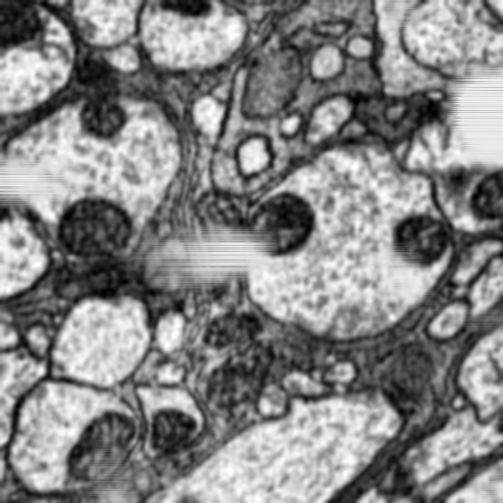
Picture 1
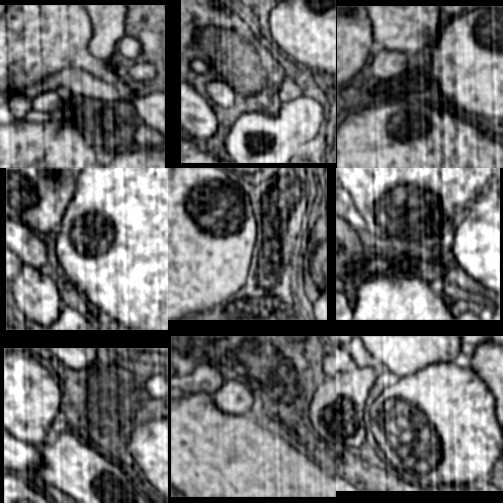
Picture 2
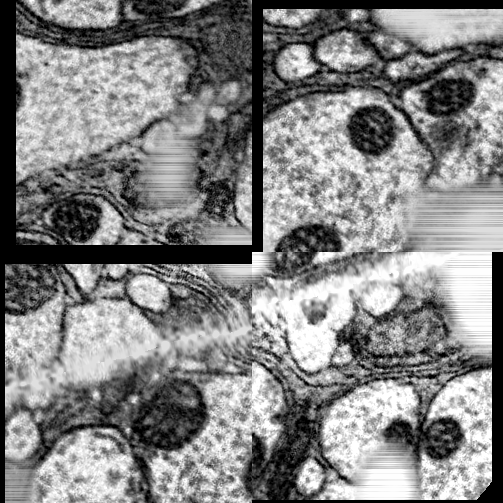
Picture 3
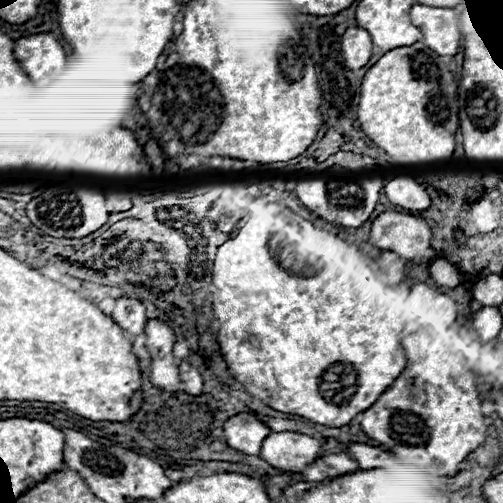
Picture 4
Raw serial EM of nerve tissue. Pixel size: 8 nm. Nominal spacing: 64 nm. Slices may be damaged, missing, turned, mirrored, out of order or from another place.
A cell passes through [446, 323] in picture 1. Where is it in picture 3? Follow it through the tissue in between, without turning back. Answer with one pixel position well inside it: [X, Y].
[293, 62]

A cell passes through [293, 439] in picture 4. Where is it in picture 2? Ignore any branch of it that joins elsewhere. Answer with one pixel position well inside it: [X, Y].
[35, 297]

